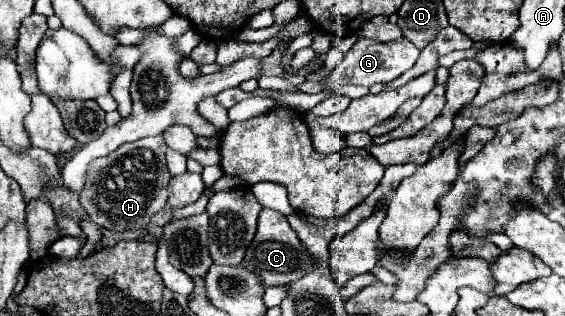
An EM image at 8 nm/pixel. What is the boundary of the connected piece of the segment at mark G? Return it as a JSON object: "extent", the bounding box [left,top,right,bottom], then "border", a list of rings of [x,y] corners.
{"extent":[324,38,420,92],"border":[[[360,38],[342,58],[342,62],[324,78],[326,88],[330,92],[338,92],[342,86],[346,84],[358,84],[358,86],[372,86],[372,84],[386,84],[396,80],[398,76],[402,76],[406,70],[410,70],[416,64],[420,50],[416,46],[412,46],[412,42],[408,42],[406,38],[388,42],[388,44],[380,44],[380,42],[372,42],[368,38]]]}

